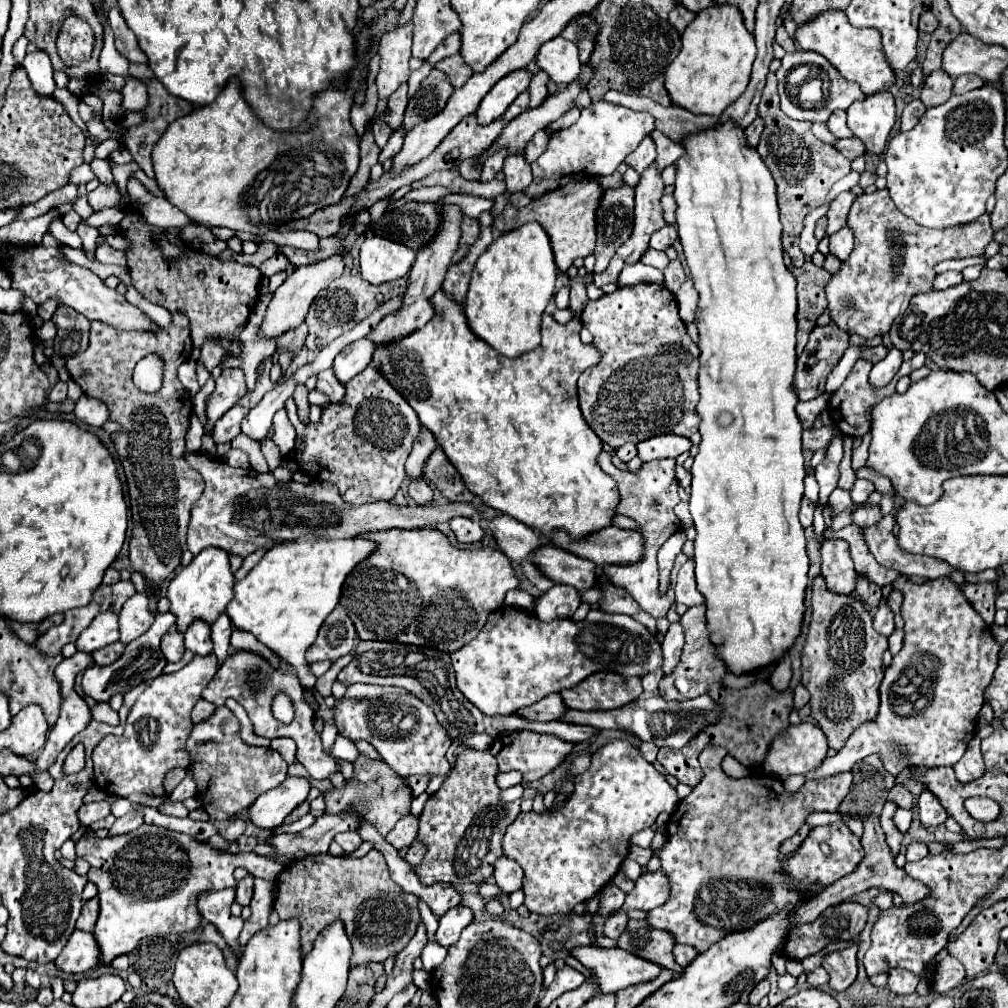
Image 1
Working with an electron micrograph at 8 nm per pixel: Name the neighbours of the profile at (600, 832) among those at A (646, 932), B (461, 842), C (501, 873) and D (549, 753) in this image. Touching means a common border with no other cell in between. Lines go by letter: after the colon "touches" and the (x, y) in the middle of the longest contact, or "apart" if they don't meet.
A: apart
B: touches (506, 831)
C: touches (519, 865)
D: apart

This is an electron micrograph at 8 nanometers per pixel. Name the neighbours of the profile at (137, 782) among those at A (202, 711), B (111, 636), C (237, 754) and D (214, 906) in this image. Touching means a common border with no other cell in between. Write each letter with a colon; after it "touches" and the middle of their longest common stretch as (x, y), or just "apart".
A: touches (191, 712)
B: apart
C: touches (186, 747)
D: apart

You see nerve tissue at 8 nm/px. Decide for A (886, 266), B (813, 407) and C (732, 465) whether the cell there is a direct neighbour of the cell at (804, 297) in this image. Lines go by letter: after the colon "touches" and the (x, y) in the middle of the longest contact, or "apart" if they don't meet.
A: touches (824, 291)
B: apart
C: touches (795, 310)

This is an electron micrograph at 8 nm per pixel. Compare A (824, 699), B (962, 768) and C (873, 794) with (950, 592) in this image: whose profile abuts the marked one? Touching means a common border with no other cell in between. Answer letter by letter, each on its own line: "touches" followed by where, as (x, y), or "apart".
A: touches (878, 714)
B: touches (964, 751)
C: touches (882, 762)

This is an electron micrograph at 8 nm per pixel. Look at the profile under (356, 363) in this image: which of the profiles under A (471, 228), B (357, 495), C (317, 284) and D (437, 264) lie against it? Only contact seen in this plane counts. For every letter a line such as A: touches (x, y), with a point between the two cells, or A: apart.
A: apart
B: touches (359, 372)
C: apart
D: touches (372, 339)

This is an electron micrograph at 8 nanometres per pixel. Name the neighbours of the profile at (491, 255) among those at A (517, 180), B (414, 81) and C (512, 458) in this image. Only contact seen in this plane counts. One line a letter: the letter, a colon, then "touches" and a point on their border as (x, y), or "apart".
A: apart
B: apart
C: touches (495, 348)

